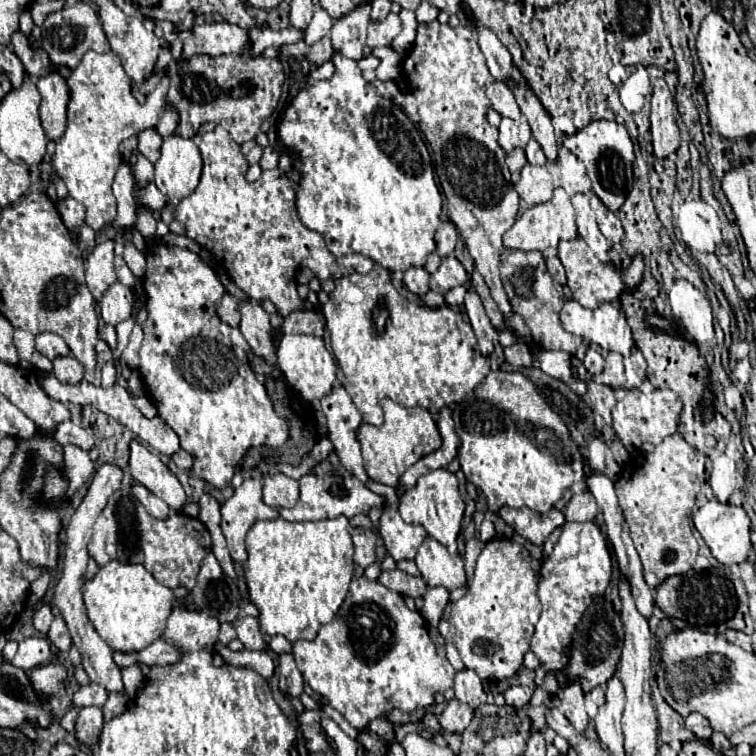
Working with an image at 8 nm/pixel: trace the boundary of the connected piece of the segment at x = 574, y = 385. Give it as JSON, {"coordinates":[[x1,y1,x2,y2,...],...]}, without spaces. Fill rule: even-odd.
{"coordinates":[[555,350,555,352,543,352,537,360,539,360,539,368,547,376,565,382,575,394,579,394,583,398,587,392,587,382,583,382,581,378,575,376,571,358,573,358,573,354,569,354,565,350]]}

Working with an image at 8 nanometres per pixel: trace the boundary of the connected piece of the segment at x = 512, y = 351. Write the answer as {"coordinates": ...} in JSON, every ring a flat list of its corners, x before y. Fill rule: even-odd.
{"coordinates":[[515,342,513,346,505,348,505,360,513,368,535,368,535,358,531,348,525,342]]}

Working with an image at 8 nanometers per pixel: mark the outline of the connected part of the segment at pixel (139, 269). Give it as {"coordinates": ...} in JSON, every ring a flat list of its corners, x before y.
{"coordinates":[[125,242,125,254,123,254,129,270,137,276,137,278,143,278,143,270,145,270,145,256,135,248,135,244,131,242]]}

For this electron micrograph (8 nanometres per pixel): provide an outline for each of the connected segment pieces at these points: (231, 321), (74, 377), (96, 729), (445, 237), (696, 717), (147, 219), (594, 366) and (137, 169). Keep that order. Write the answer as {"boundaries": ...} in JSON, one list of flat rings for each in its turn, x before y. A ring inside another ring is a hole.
{"boundaries":[[[225,294,217,306,217,316,221,322,225,322,229,326,237,326,239,324,239,302,237,302,237,298]],[[59,356,53,360,53,374,61,382,67,384,79,384,83,380,85,368,77,362,75,356]],[[87,706,79,710,79,718,75,724,75,738,79,744,93,750,99,742,101,728,103,728,103,712,97,706]],[[443,222,435,234,435,244,437,244,437,254,449,256,455,250,455,242,457,242,457,230,453,228,451,222]],[[689,714,685,718,685,726,699,738,699,740,709,740,713,730,709,728,709,722,701,714]],[[139,212,135,226,137,226,137,230,139,230,139,234,141,234,143,238,153,238,153,236,155,236,155,224,157,224,157,220,155,220,153,214,149,214,149,212]],[[589,348,587,354,585,354,585,360,583,360,583,366,585,366,589,376,597,376,603,370,603,356,597,350]],[[137,154,137,162,133,166,133,176,135,176,135,186,145,186,153,178,153,164,141,154]]]}

